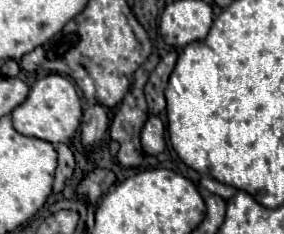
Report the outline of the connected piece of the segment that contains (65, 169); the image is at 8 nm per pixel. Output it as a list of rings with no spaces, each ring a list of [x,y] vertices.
[[[58,143],[56,151],[58,151],[58,167],[56,167],[56,175],[54,175],[54,193],[62,191],[64,183],[74,173],[74,155],[72,155],[70,147],[66,143]]]

